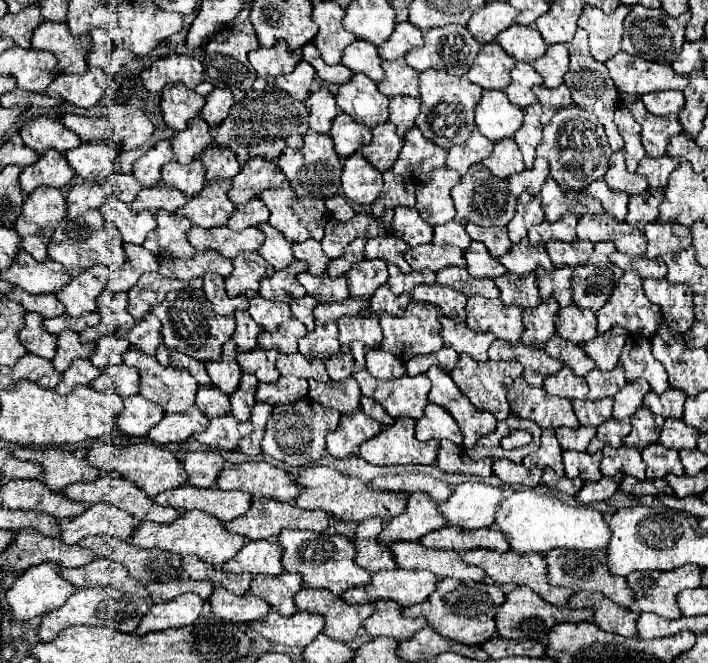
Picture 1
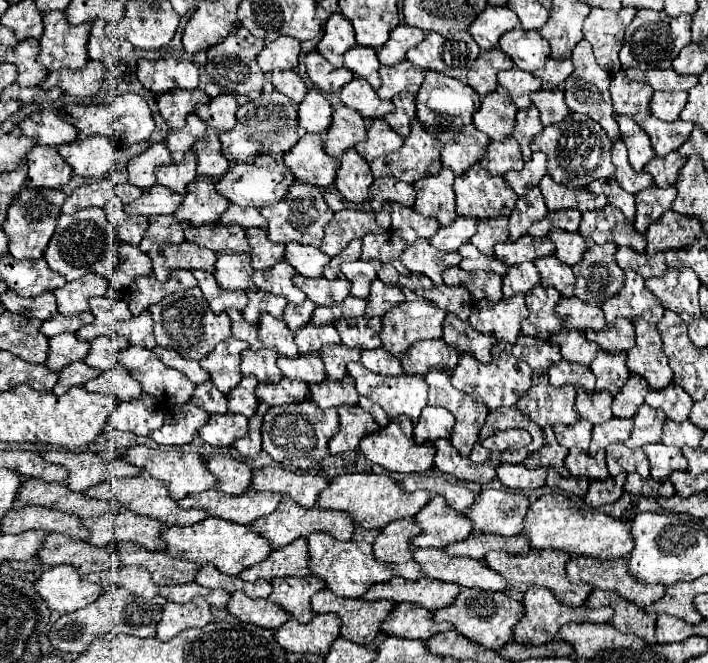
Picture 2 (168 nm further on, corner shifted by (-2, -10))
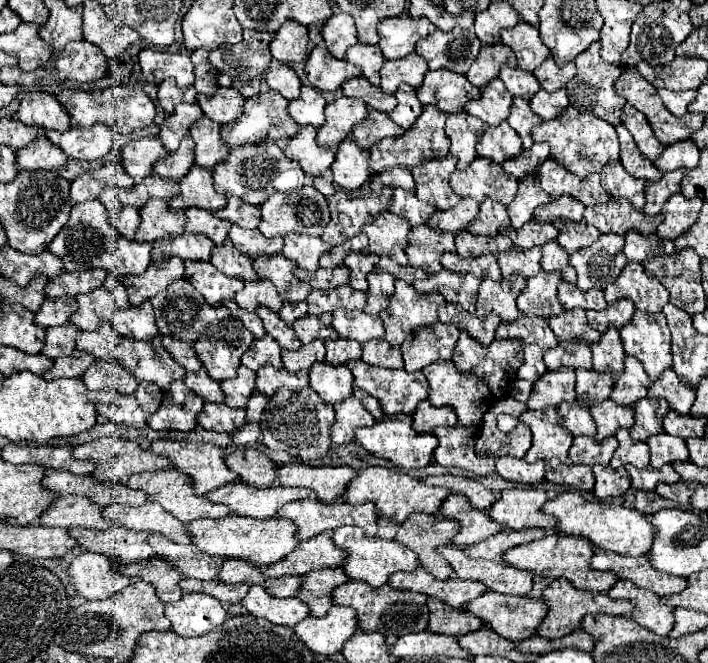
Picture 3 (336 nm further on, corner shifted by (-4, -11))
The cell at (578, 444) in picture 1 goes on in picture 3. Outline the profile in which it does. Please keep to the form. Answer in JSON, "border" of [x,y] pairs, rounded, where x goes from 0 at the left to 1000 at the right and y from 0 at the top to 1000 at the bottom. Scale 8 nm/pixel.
{"border":[[[795,606],[787,618],[790,618],[790,627],[795,630],[795,643],[809,658],[835,658],[835,661],[840,658],[840,633],[829,612],[818,606],[809,606],[809,609]]]}

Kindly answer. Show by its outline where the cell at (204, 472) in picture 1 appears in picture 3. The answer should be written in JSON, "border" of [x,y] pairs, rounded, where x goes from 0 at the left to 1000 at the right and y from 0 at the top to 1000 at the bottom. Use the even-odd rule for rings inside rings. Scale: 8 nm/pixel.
{"border":[[[335,676],[335,682],[318,691],[318,700],[323,703],[323,709],[335,712],[343,730],[352,730],[355,736],[380,736],[391,721],[386,697],[369,679]],[[346,685],[349,685],[349,697],[346,697]]]}

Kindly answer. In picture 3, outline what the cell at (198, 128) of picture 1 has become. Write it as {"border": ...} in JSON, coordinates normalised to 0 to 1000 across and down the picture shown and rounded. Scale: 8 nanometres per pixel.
{"border":[[[253,157],[250,166],[233,181],[233,187],[227,190],[227,214],[230,220],[244,229],[253,223],[256,208],[267,202],[270,190],[287,175],[284,163],[278,157]]]}

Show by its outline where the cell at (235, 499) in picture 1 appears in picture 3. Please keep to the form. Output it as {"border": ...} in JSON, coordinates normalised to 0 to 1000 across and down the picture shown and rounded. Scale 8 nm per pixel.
{"border":[[[321,730],[306,739],[287,745],[290,754],[304,760],[318,760],[326,775],[377,784],[383,781],[400,760],[414,754],[428,754],[436,748],[439,739],[434,736],[403,736],[403,733],[383,733],[383,736],[355,736],[346,730]]]}

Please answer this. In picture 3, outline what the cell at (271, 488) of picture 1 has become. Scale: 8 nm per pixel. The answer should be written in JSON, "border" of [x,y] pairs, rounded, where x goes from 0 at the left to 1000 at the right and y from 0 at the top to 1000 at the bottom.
{"border":[[[397,700],[391,706],[394,733],[436,736],[445,751],[465,760],[487,742],[493,724],[504,718],[504,709],[493,703],[436,703],[436,700]]]}

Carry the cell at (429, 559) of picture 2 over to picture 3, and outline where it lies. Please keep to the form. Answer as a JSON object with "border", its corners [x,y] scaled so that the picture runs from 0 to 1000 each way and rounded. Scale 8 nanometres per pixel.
{"border":[[[643,824],[620,827],[651,875],[674,875],[691,890],[705,896],[747,896],[753,887],[753,866],[744,860],[730,860],[708,845],[668,845]]]}

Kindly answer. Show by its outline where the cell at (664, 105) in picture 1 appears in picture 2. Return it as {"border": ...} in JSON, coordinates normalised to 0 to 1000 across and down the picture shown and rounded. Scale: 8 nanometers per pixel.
{"border":[[[925,137],[919,152],[919,167],[925,176],[936,183],[953,183],[959,179],[959,170],[965,167],[970,155],[970,137]]]}

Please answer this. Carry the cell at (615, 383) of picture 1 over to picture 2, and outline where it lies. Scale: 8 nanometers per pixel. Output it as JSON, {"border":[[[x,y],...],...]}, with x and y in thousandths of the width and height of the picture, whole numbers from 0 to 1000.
{"border":[[[849,526],[843,529],[835,557],[843,569],[843,590],[860,590],[863,596],[869,596],[891,566],[883,551],[883,532],[860,532]]]}

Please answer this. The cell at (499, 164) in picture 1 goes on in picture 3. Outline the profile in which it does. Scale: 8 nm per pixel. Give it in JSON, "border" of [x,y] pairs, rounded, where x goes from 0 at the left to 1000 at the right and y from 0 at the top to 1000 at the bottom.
{"border":[[[716,184],[705,190],[691,190],[674,217],[674,232],[694,238],[702,247],[710,247],[725,235],[733,235],[736,226],[736,211],[725,199],[725,193],[719,193]]]}

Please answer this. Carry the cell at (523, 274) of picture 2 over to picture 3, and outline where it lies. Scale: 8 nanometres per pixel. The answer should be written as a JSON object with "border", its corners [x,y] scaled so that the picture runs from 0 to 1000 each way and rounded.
{"border":[[[722,374],[719,380],[710,380],[702,386],[710,422],[719,422],[725,413],[736,413],[739,419],[750,419],[764,407],[764,374],[750,377],[733,377]]]}

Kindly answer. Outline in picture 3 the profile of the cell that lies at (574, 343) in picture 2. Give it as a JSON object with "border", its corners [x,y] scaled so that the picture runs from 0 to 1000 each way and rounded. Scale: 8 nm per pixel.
{"border":[[[809,465],[809,468],[795,471],[792,477],[775,480],[775,492],[787,504],[787,510],[795,516],[798,513],[823,513],[835,522],[849,510],[849,504],[829,489],[826,471],[821,465]]]}

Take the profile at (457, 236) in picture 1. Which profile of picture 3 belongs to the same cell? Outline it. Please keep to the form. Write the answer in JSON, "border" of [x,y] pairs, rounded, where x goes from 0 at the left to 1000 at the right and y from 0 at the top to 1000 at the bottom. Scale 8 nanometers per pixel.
{"border":[[[648,302],[648,308],[637,317],[629,320],[614,320],[603,341],[617,347],[617,350],[634,350],[640,356],[645,356],[645,350],[657,350],[662,344],[662,338],[674,329],[677,311],[671,302]]]}

